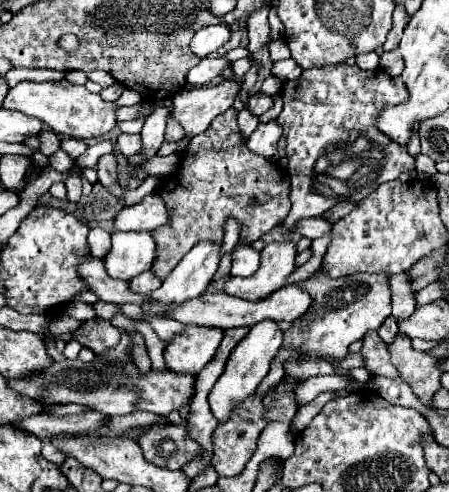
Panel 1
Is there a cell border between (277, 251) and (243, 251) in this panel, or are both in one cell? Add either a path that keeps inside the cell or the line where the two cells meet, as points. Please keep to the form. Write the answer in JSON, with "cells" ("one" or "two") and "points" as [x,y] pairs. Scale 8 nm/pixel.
{"cells":"two","points":[[230,275],[235,277],[247,278],[250,277],[252,274],[255,274],[256,270],[258,270],[260,265],[260,252]]}

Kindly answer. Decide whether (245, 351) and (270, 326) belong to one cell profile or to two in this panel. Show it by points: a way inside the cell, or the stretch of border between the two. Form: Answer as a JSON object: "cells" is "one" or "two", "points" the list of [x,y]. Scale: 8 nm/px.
{"cells":"one","points":[[259,341]]}

